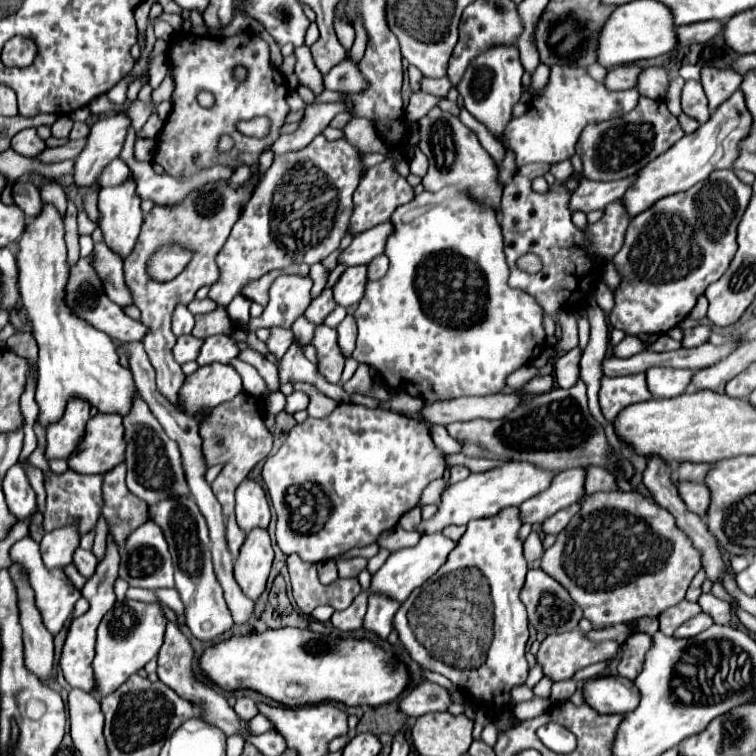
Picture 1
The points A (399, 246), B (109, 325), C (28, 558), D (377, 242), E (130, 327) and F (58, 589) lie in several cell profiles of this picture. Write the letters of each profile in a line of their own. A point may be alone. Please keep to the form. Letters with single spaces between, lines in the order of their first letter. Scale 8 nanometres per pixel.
A
B E
C F
D

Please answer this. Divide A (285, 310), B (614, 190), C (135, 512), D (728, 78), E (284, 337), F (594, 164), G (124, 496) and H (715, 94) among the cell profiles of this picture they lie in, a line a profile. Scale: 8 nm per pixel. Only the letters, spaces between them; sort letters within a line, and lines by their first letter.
A
B
C G
D H
E
F

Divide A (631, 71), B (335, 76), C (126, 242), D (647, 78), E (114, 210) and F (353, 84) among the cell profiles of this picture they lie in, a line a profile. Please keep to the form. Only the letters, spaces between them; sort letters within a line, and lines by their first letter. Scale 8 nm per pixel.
A
B F
C E
D

